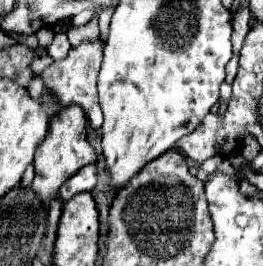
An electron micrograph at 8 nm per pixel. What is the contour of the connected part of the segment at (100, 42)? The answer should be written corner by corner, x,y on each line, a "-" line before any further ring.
101,36
95,40
83,40
79,46
69,50
69,56
65,60
53,62
41,74
45,88
57,96
59,104
61,106
69,106
69,104
81,106
85,114
89,116
93,128
101,128
103,124
103,112
101,112
99,98
97,98
97,72
99,72
101,56
103,56
103,46
105,46
105,40

